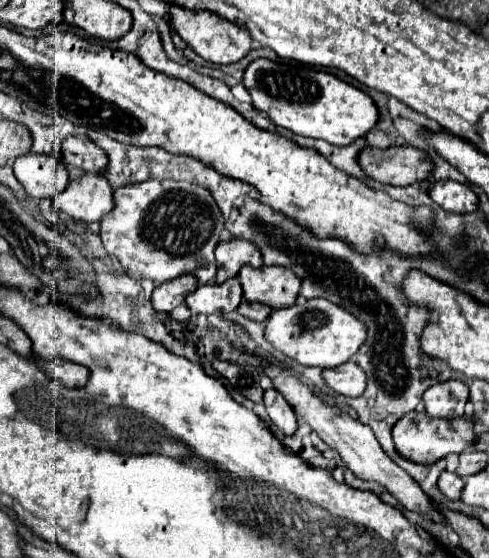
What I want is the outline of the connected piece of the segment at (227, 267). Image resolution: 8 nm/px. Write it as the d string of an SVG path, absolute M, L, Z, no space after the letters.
M231 239L231 241L221 241L215 249L217 257L217 283L223 283L229 277L235 277L243 265L253 265L253 267L263 267L261 251L255 243L249 243L247 239Z

